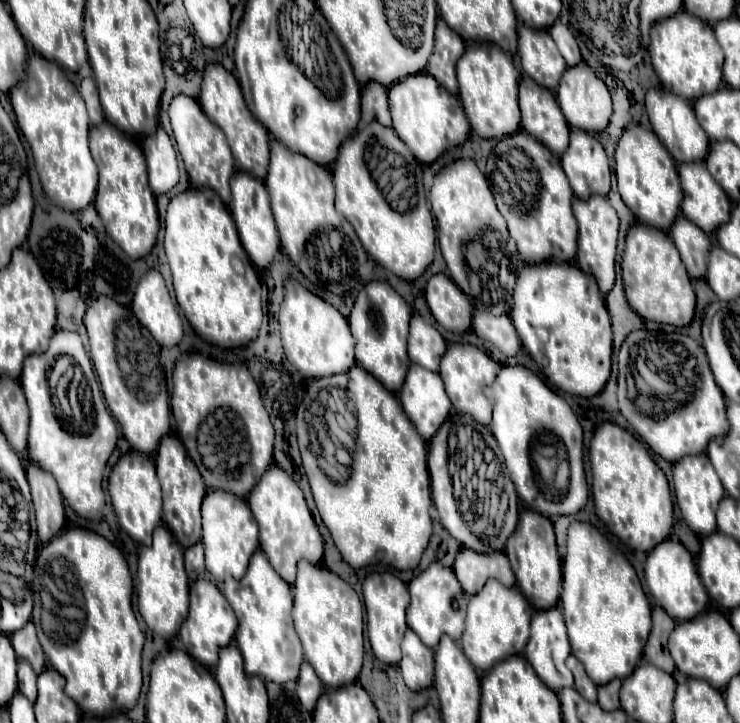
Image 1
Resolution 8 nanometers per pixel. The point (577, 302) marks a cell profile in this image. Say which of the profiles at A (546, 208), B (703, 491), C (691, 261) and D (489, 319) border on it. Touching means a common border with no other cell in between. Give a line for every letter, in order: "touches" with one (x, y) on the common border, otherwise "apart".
A: touches (557, 260)
B: apart
C: apart
D: touches (516, 331)

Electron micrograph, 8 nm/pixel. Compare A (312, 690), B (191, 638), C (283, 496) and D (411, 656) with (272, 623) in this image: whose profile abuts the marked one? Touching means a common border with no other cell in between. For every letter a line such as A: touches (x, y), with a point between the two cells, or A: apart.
A: touches (299, 669)
B: touches (231, 608)
C: touches (274, 568)
D: apart

